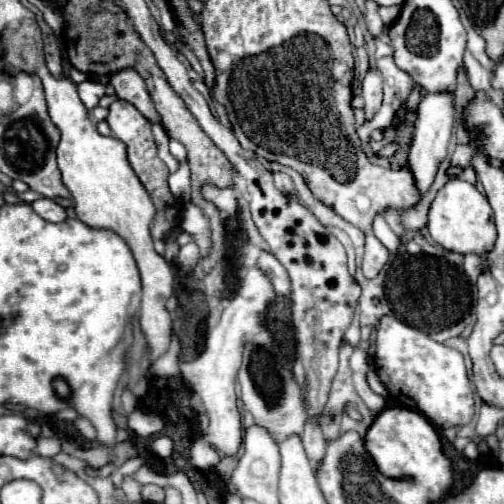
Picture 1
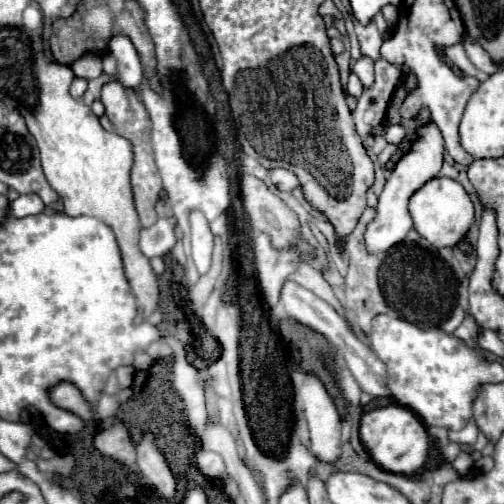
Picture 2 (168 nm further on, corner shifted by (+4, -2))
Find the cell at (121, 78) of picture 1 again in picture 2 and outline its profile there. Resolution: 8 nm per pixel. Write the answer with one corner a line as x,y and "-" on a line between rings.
124,35
112,37
112,41
110,41
110,53
118,61
116,79
124,87
136,89
136,93
140,93
140,81
144,79
144,69
142,69
142,63
138,59
138,53
136,53
132,41
128,37
124,37

